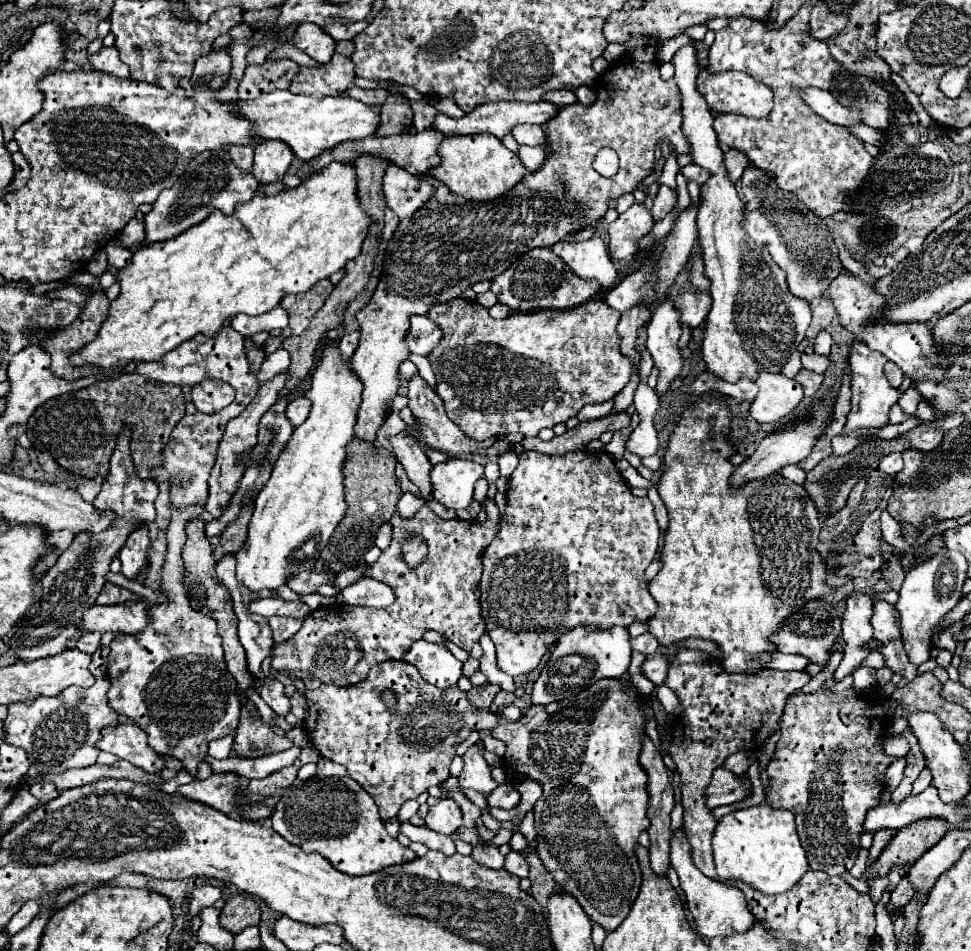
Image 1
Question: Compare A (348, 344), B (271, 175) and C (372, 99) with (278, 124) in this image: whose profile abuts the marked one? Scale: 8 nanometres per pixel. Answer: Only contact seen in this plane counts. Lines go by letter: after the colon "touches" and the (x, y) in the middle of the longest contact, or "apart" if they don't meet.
A: apart
B: touches (280, 141)
C: touches (362, 101)

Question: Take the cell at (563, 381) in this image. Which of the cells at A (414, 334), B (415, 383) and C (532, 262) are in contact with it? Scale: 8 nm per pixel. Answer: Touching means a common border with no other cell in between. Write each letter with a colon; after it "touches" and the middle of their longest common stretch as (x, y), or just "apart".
A: touches (439, 328)
B: touches (458, 425)
C: touches (553, 308)

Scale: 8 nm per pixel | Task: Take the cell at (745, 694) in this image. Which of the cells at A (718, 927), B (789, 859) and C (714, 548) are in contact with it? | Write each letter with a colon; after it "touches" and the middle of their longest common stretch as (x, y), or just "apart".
A: touches (692, 858)
B: touches (712, 852)
C: touches (737, 672)

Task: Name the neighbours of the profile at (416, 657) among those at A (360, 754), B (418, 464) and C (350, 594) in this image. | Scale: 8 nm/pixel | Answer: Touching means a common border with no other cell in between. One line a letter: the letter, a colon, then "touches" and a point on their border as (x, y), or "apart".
A: touches (425, 678)
B: apart
C: apart

